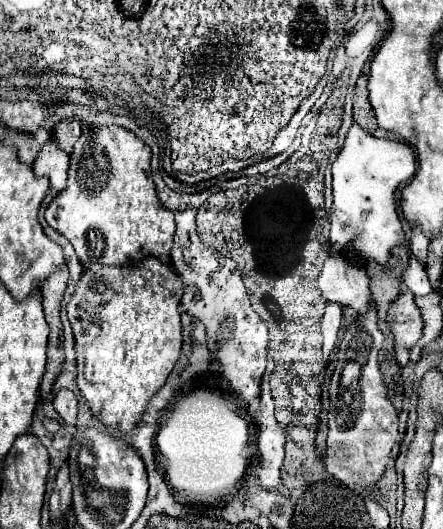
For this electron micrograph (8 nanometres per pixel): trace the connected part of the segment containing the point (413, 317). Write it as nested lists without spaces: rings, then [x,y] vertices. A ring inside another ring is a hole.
[[[401,294],[389,308],[389,328],[395,336],[395,358],[407,366],[411,346],[423,336],[423,318],[413,300],[413,294]]]

